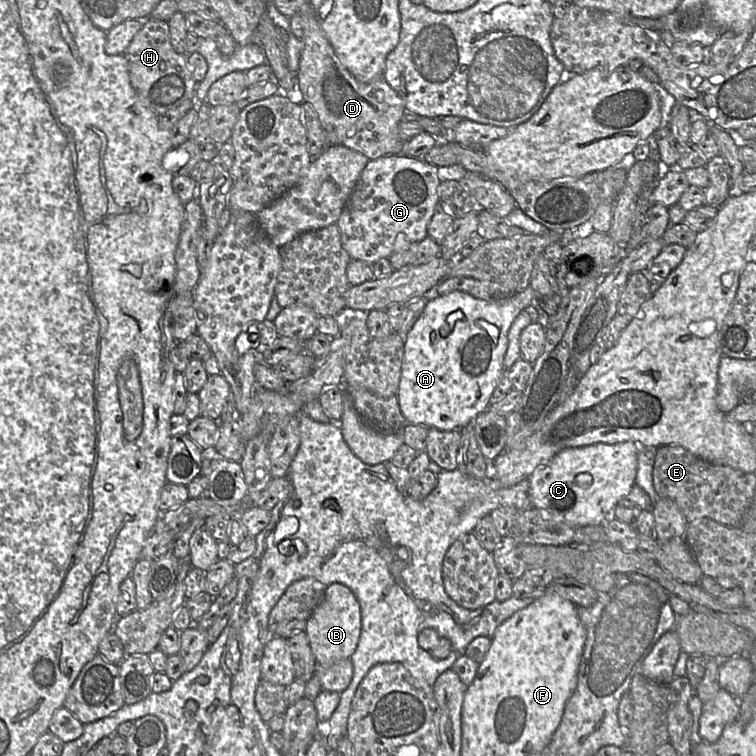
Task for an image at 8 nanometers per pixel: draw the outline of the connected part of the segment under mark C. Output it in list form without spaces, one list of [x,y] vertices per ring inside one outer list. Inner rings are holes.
[[[621,442],[615,444],[605,444],[596,443],[583,447],[573,447],[566,448],[557,453],[546,465],[540,466],[534,470],[534,472],[529,476],[529,496],[533,508],[539,510],[545,510],[548,512],[553,519],[561,521],[572,527],[583,527],[583,526],[598,526],[605,525],[605,523],[612,517],[612,512],[616,506],[618,506],[619,501],[626,497],[632,488],[636,485],[636,475],[638,467],[638,452],[640,446],[634,442]]]

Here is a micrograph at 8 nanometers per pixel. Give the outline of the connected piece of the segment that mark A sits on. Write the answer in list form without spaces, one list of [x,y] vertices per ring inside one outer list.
[[[529,286],[521,293],[502,300],[477,299],[459,291],[447,295],[431,294],[421,316],[405,337],[397,398],[407,423],[441,431],[460,430],[486,411],[504,372],[509,329],[515,318],[533,304],[534,291]]]

